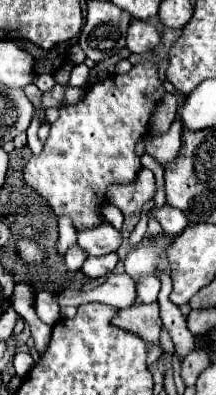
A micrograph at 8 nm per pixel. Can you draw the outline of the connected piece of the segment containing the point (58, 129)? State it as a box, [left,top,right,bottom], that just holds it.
[23,59,165,229]

